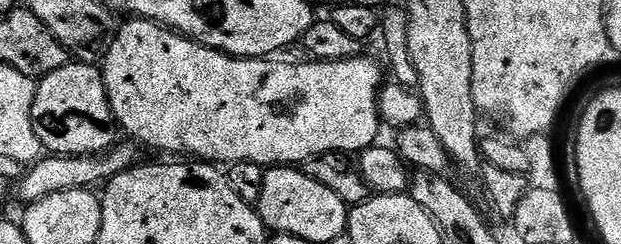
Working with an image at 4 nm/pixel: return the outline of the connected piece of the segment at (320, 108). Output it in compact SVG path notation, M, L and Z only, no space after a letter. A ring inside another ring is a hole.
M131 18L126 21L128 24L118 29L115 33L115 41L111 43L111 49L107 52L107 55L103 57L101 61L101 71L103 74L103 81L107 87L107 93L109 94L109 102L111 103L111 109L115 115L115 122L119 125L120 129L124 133L128 132L130 139L132 141L144 144L147 148L156 148L159 152L188 152L188 157L198 158L203 162L220 162L219 160L227 160L228 165L236 164L239 160L248 160L249 162L257 162L264 166L299 166L304 162L311 160L315 156L323 156L327 152L333 152L336 154L348 154L347 152L352 152L352 154L358 154L365 148L372 147L376 143L375 140L379 136L379 128L381 129L381 121L379 118L379 93L381 91L381 85L384 83L385 77L383 77L383 72L379 69L379 64L375 60L370 60L366 54L360 54L349 58L348 60L316 60L312 59L311 64L282 64L279 58L240 58L238 56L229 56L225 52L219 52L216 48L206 48L204 44L196 44L195 41L189 39L188 36L181 36L178 32L171 31L170 28L163 28L160 24L155 24L151 20L141 20L138 18Z

